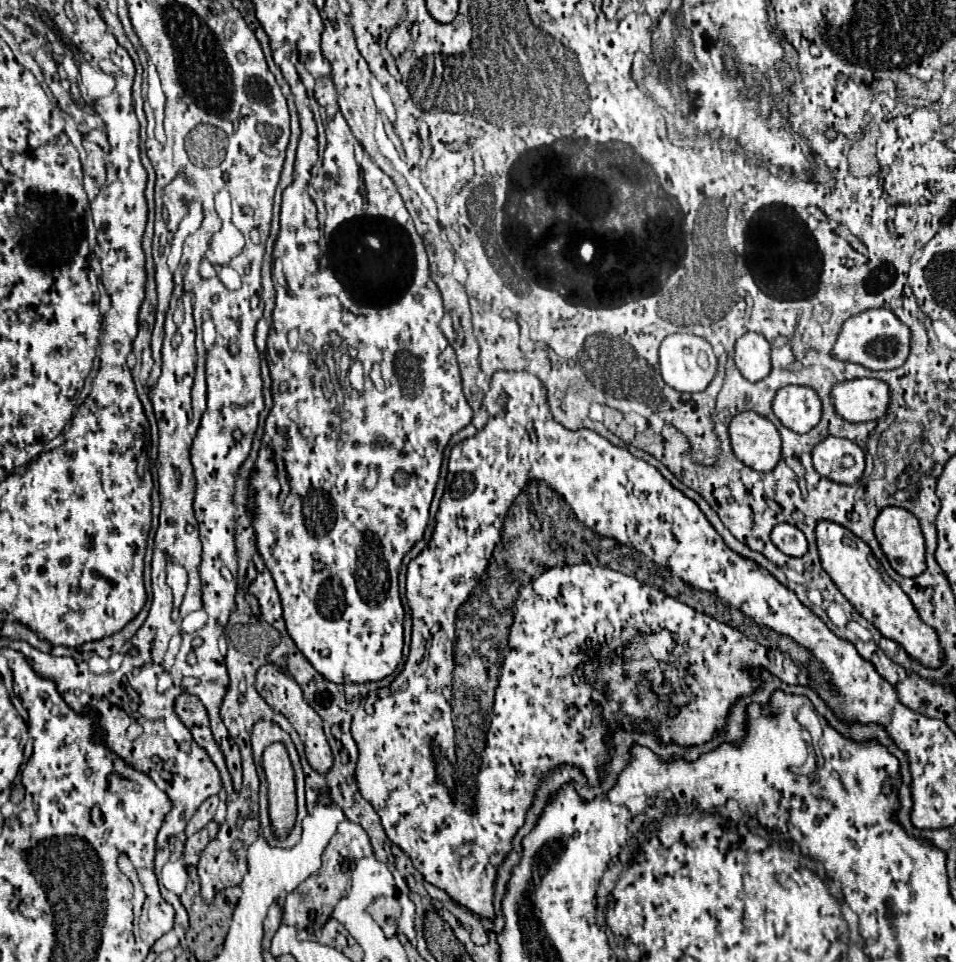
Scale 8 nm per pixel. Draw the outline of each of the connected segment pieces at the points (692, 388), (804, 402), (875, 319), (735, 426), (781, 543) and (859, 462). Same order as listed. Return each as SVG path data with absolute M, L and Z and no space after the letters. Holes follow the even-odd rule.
M671 334L659 346L659 368L665 384L671 388L679 392L701 392L711 382L711 376L715 376L717 358L709 342L703 338L691 334Z
M783 386L773 398L773 414L789 430L805 434L821 420L821 400L807 386Z
M865 310L857 316L845 320L839 330L837 342L831 350L831 356L841 362L861 364L869 370L891 370L899 368L909 356L909 332L907 326L891 310Z
M739 412L731 418L729 438L733 454L757 472L769 472L779 462L779 432L767 418L755 412Z
M777 524L771 532L771 540L787 556L803 556L807 552L805 534L793 524Z
M827 436L813 448L813 466L815 470L839 484L853 484L865 470L865 452L847 438ZM845 456L853 458L853 466L843 468L841 460Z

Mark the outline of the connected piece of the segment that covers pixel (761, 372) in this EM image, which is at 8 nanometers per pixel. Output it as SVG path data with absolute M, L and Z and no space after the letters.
M747 332L735 342L733 360L743 378L757 382L771 370L771 346L761 334Z

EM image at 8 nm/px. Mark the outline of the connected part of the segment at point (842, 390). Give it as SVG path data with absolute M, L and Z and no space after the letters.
M857 378L839 382L831 388L835 412L847 422L879 420L887 412L887 384L873 378Z

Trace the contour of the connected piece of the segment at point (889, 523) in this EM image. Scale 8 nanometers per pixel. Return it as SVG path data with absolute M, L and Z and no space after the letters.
M895 506L883 508L883 512L877 516L877 522L875 522L875 536L897 574L901 574L905 578L917 578L919 574L925 572L925 568L927 568L925 542L923 542L919 522L911 512L907 512L903 508L895 508Z

